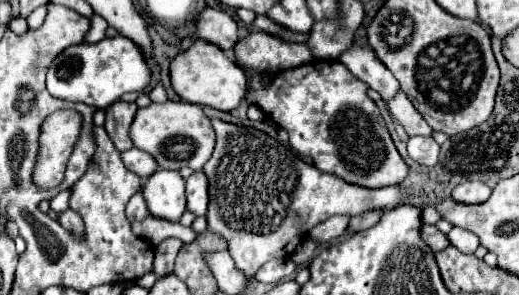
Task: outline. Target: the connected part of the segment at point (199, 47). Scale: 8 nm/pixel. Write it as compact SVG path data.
M197 39L189 49L181 51L169 67L171 75L171 85L175 93L189 103L197 105L209 105L219 111L231 111L239 105L239 101L245 97L245 87L247 79L243 69L225 55L225 51L217 49L217 45Z

